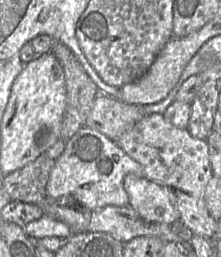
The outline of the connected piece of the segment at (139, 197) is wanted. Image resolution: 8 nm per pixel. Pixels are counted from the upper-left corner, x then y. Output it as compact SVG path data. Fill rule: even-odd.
M128 174L125 177L124 188L129 196L129 206L145 221L173 225L180 219L174 189L159 185L145 177L138 177L135 174Z

